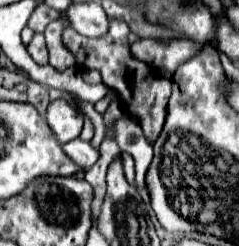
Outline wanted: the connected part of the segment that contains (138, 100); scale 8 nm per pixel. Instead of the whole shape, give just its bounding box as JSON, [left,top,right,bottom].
[63,20,171,144]

